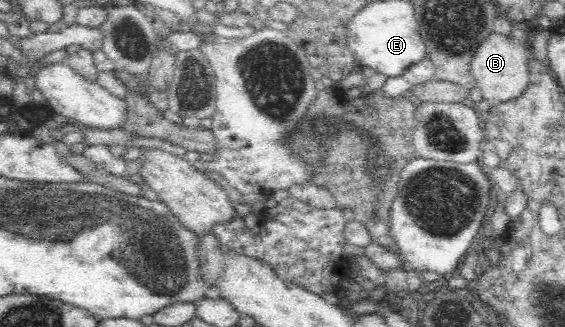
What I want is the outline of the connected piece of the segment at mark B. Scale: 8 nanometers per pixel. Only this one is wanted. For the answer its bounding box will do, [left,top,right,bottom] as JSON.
[470,33,530,104]

